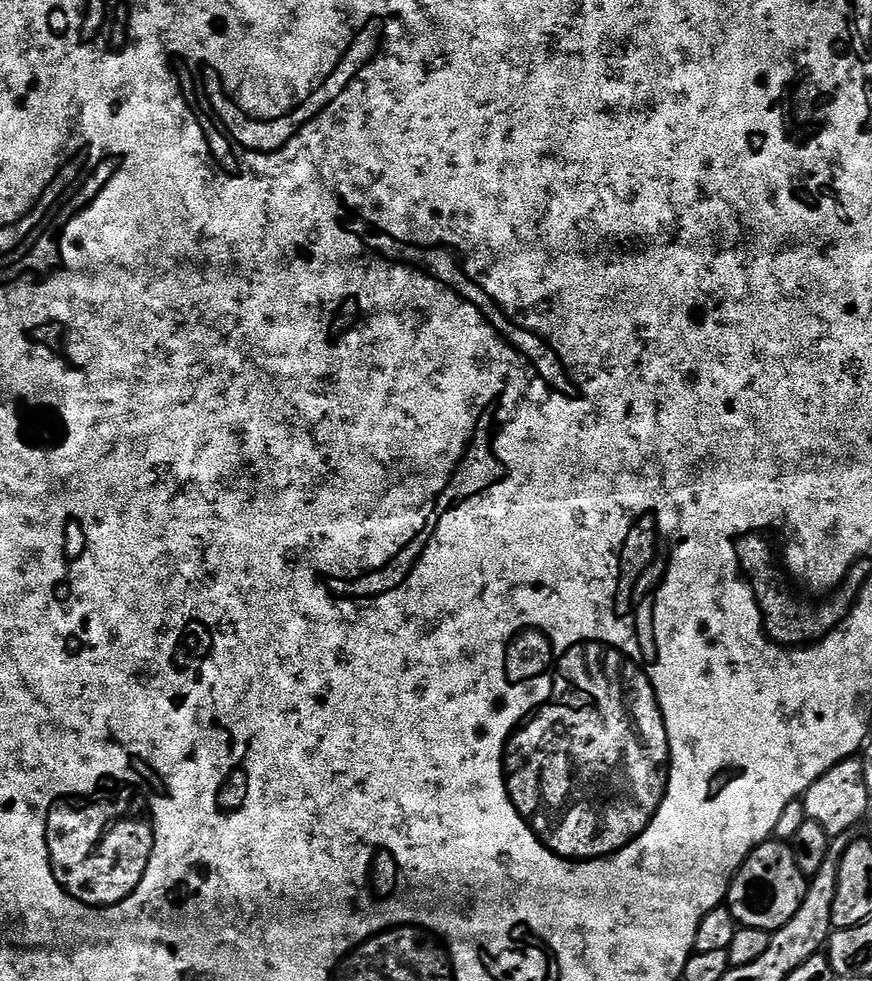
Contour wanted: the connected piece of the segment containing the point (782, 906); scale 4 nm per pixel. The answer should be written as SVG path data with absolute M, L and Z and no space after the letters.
M769 838L750 853L744 865L736 872L728 888L726 907L731 910L737 925L771 934L786 926L786 922L798 914L805 887L806 877L799 869L791 847L775 838Z

